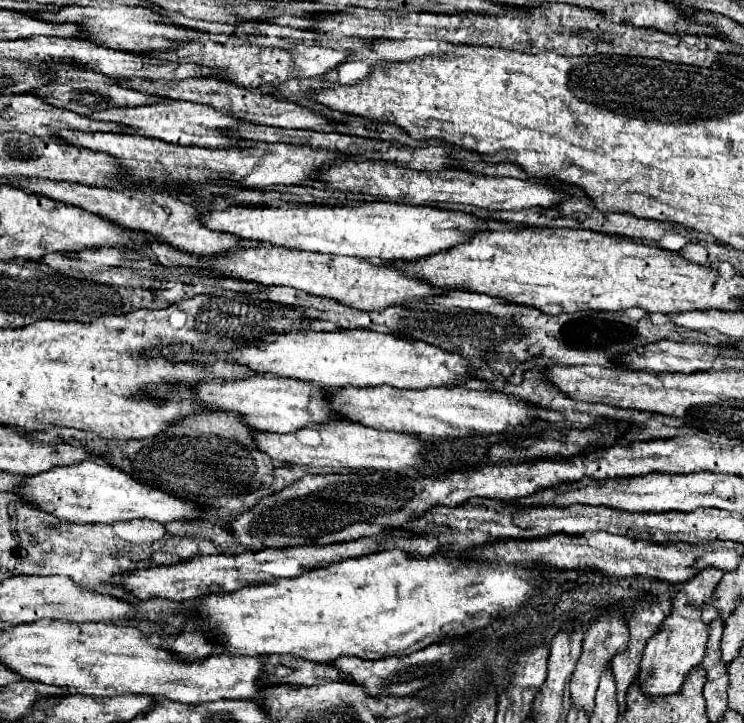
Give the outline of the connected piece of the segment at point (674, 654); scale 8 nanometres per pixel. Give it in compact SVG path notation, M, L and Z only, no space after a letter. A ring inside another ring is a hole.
M702 570L698 578L676 584L676 598L672 600L672 612L664 618L662 630L650 638L640 662L638 686L646 696L670 696L678 694L688 672L692 672L704 658L708 640L708 626L702 622L702 606L712 600L714 588L722 578L722 570ZM690 594L690 598L688 598Z

